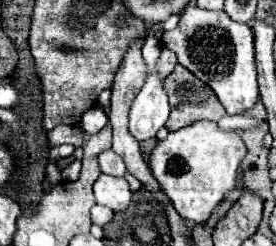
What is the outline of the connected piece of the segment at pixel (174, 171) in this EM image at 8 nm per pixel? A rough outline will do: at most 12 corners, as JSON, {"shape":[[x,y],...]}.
{"shape":[[196,121],[150,153],[152,175],[190,223],[234,191],[246,145]]}

